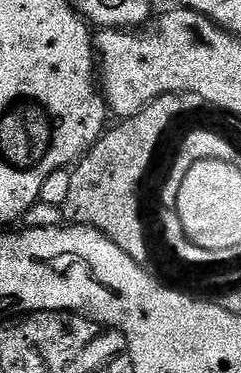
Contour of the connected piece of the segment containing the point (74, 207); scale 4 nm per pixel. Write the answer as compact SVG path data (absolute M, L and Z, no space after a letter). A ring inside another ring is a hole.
M170 92L161 98L157 98L149 106L141 109L136 116L129 116L118 121L119 125L108 127L107 131L100 136L95 145L87 151L83 159L74 165L70 173L71 181L67 184L67 201L62 201L61 207L66 223L71 226L82 226L84 228L95 228L101 234L105 234L133 262L144 266L150 265L151 248L147 245L147 228L143 225L143 216L139 213L139 187L151 168L151 159L163 140L163 135L171 128L171 123L178 116L186 112L195 112L204 107L203 99L192 92Z

